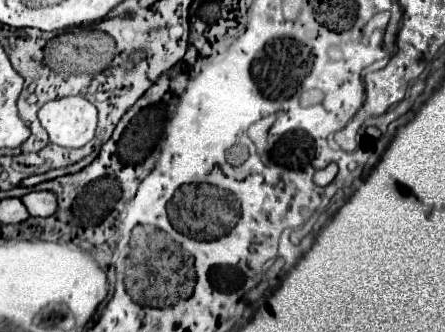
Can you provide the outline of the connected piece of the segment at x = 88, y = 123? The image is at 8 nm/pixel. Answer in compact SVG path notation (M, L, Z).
M63 97L39 109L39 121L49 133L51 143L61 147L83 147L93 139L97 109L85 97Z

